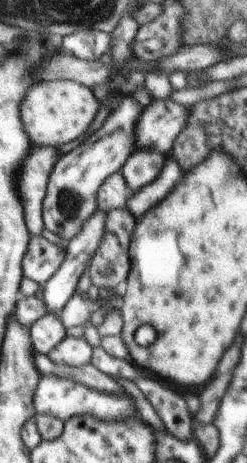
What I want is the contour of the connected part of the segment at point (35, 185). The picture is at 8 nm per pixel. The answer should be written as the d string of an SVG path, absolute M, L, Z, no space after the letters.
M47 146L37 148L31 150L19 176L19 192L25 208L25 222L31 236L39 236L43 232L43 199L46 195L48 178L61 158L60 148Z

